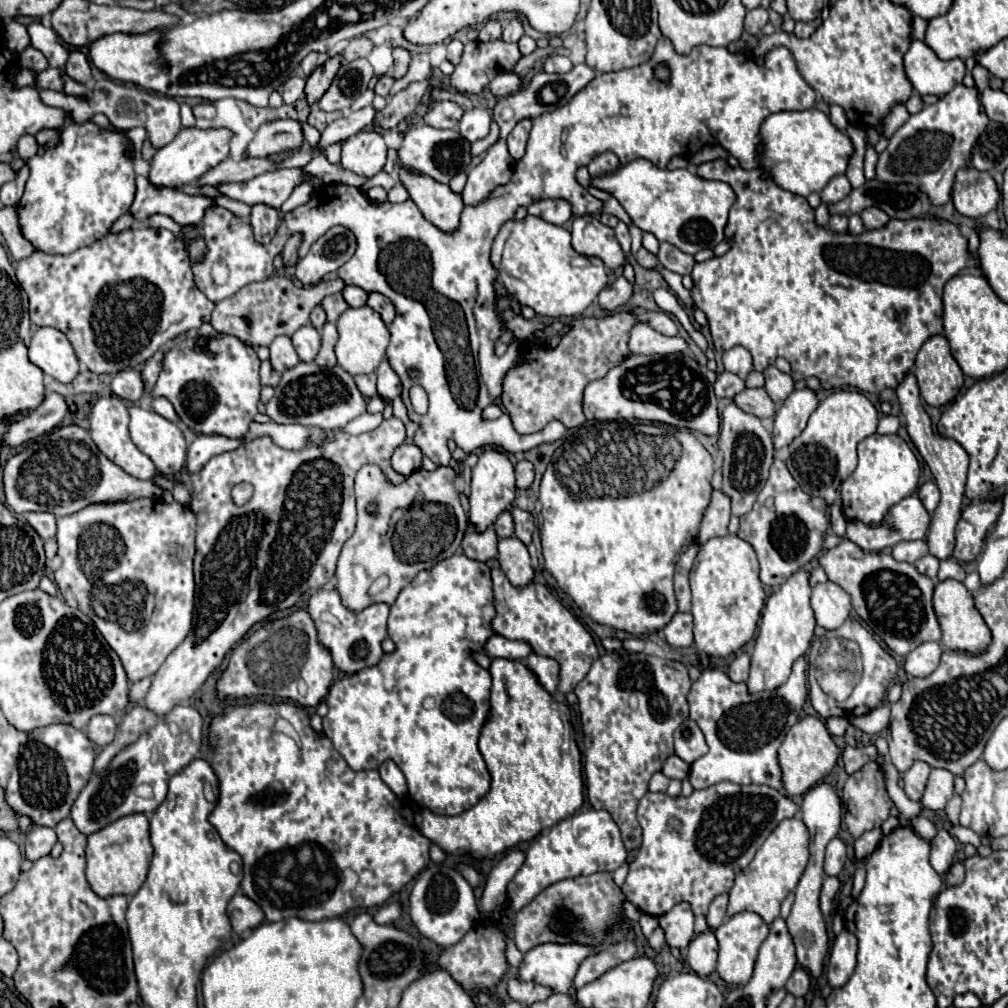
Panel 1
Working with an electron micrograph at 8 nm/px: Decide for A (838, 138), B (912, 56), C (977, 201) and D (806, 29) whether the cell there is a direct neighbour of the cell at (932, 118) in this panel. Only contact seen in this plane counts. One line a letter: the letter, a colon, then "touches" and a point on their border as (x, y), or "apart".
A: apart
B: touches (952, 88)
C: touches (954, 180)
D: apart

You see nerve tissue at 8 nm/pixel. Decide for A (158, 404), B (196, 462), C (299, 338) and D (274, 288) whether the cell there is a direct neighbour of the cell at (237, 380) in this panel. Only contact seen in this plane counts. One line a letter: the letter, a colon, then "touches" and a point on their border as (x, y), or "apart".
A: touches (171, 404)
B: touches (217, 435)
C: apart
D: touches (241, 340)

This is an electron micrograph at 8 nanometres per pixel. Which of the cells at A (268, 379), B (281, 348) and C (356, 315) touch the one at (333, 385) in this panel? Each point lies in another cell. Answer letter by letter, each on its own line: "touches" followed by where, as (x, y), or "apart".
A: touches (278, 382)
B: touches (290, 368)
C: touches (345, 370)

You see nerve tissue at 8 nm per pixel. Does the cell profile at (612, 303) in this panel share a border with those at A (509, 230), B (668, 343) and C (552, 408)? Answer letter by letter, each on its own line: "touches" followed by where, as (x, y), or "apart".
A: touches (600, 292)
B: apart
C: touches (613, 311)

